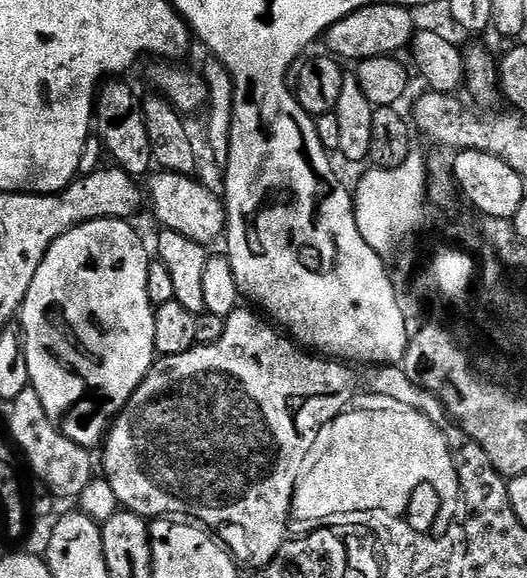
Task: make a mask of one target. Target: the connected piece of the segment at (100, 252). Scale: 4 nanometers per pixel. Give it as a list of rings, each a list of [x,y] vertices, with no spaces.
[[[98,218],[92,222],[75,226],[69,232],[61,235],[49,248],[49,252],[45,252],[45,256],[37,268],[37,276],[33,276],[33,284],[29,284],[29,292],[17,315],[18,325],[23,332],[23,347],[31,377],[30,389],[35,390],[37,396],[41,396],[41,404],[45,404],[45,412],[49,412],[49,416],[59,427],[59,431],[65,436],[69,436],[69,440],[73,440],[78,446],[84,446],[89,451],[102,447],[107,437],[107,431],[111,429],[111,423],[127,407],[127,402],[137,392],[137,388],[143,383],[147,373],[157,361],[155,307],[149,300],[149,268],[152,259],[147,258],[147,250],[143,247],[138,232],[131,225],[130,221],[121,218]]]

